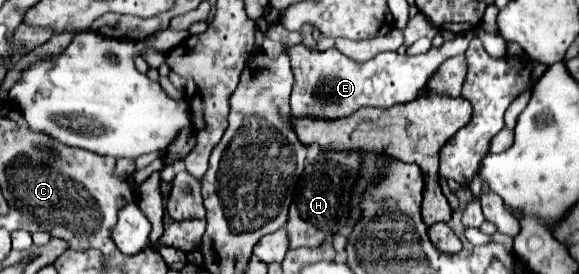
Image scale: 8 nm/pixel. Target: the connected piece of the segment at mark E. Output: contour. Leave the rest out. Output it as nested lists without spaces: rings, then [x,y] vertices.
[[[472,32],[460,34],[450,42],[444,42],[442,48],[430,48],[426,54],[410,56],[398,52],[380,52],[368,62],[356,62],[336,48],[326,52],[314,52],[306,46],[290,46],[288,58],[294,72],[294,88],[290,96],[290,108],[294,116],[308,114],[316,118],[344,118],[354,114],[362,106],[372,108],[390,108],[394,104],[412,102],[420,96],[424,86],[432,80],[438,72],[440,64],[452,56],[464,54],[470,40],[474,38]]]

